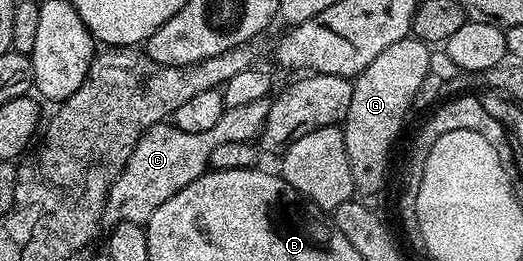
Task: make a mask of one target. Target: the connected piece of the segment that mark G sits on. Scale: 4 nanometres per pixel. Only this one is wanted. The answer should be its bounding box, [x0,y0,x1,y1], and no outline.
[341,35,432,195]

